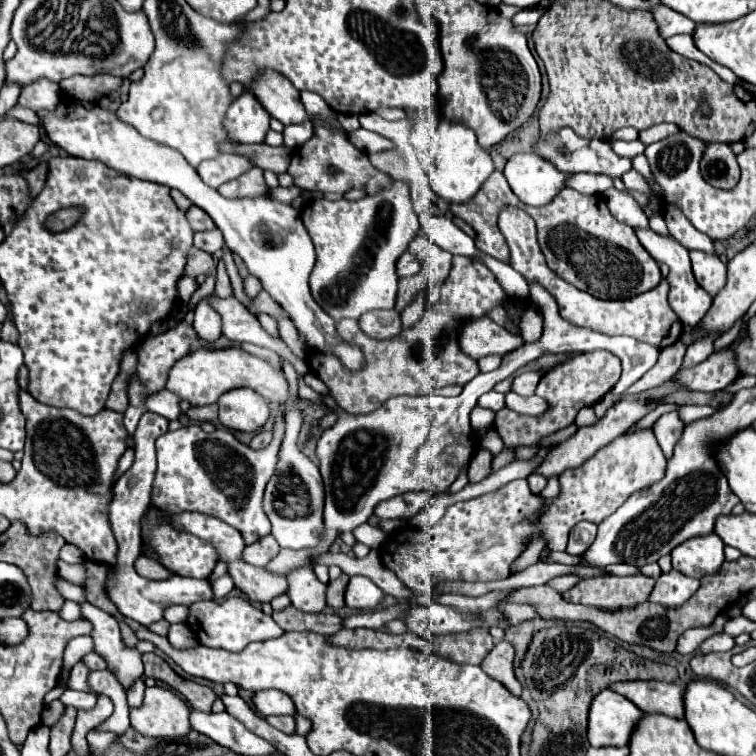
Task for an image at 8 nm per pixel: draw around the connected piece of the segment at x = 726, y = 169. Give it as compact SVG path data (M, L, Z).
M728 144L708 146L700 162L700 170L708 184L712 184L714 188L722 188L722 190L730 190L732 186L738 184L738 178L740 178L736 156L732 154Z

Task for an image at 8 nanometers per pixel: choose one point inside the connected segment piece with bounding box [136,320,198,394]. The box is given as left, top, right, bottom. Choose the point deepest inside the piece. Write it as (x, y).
(156, 354)

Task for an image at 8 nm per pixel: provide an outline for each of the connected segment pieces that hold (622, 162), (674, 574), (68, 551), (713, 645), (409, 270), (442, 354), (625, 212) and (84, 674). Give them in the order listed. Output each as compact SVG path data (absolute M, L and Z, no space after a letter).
M562 128L556 134L548 134L542 136L542 140L536 146L536 154L540 154L542 158L546 158L548 162L552 162L554 166L558 166L558 170L562 172L594 172L594 174L606 174L606 176L616 176L620 178L624 172L630 170L630 158L618 158L608 142L600 142L600 140L588 140L588 138L580 138L576 136L570 128Z
M670 570L668 574L662 574L656 580L656 586L650 592L648 602L654 602L666 608L678 608L698 590L698 586L700 586L700 580L684 576L678 570Z
M66 544L66 546L62 548L62 552L60 552L60 560L68 562L68 564L74 564L74 562L82 562L84 556L82 556L82 552L80 552L76 546Z
M722 632L722 634L714 634L708 640L704 640L702 646L700 646L700 652L702 654L708 654L708 652L728 652L732 646L734 646L734 638L730 638L728 634Z
M404 252L404 254L398 258L398 262L396 262L396 274L398 274L400 278L404 278L404 276L414 276L414 274L418 274L418 272L420 272L418 260L416 260L412 254Z
M454 256L450 276L440 288L440 300L420 318L420 322L416 322L412 328L402 330L398 336L390 340L374 340L368 338L358 328L356 320L344 318L338 322L338 334L342 334L346 342L354 342L354 346L358 346L364 352L362 370L346 370L342 362L334 358L334 354L318 354L318 350L308 350L310 352L308 368L316 376L320 368L320 380L330 388L332 398L348 414L374 412L386 400L400 394L420 396L420 394L432 394L436 388L452 384L464 386L480 372L480 368L474 358L466 356L460 350L458 346L460 328L468 320L488 316L498 306L500 306L500 284L496 284L494 274L482 262L464 256Z
M610 188L604 192L606 200L608 200L608 208L610 212L622 222L636 228L646 228L648 226L648 218L644 214L644 210L640 208L640 204L628 194L628 192L620 192L616 188Z
M80 660L76 662L76 666L72 668L72 676L70 676L70 688L72 690L84 690L84 692L92 692L90 686L86 684L86 678L88 678L88 672L90 668Z

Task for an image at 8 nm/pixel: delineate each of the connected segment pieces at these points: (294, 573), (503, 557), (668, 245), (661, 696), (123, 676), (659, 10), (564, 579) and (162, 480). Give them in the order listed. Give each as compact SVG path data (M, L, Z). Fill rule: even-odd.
M300 566L286 574L288 596L302 612L322 612L326 606L326 584L318 580L310 566Z
M640 428L634 432L624 432L614 442L602 446L594 456L590 456L582 466L568 468L560 474L560 494L556 498L542 498L534 494L528 486L528 480L512 480L498 488L496 492L478 496L474 500L452 504L446 510L446 518L442 518L436 526L422 530L422 528L406 528L404 532L390 534L386 542L380 546L380 558L386 568L390 568L404 586L412 588L422 596L434 596L434 586L438 582L490 582L510 576L512 562L532 544L534 538L542 536L546 548L554 552L564 552L568 544L568 532L582 520L600 524L608 518L626 498L644 486L658 482L666 470L666 456L662 454L652 428Z
M636 230L636 236L640 238L640 244L650 252L652 258L656 258L658 262L668 264L668 268L670 268L670 274L668 274L668 282L670 282L670 294L668 294L670 306L678 314L678 318L682 320L682 324L696 326L704 318L704 314L708 312L708 308L712 306L712 296L706 290L702 290L702 286L696 282L688 250L684 246L680 246L672 236L664 238L664 236L660 236L660 234L652 232L652 230Z
M618 682L610 690L624 694L646 714L664 714L670 718L684 718L684 688L668 682Z
M88 602L82 604L82 616L86 616L94 626L94 630L92 630L94 652L98 652L100 656L106 658L108 668L114 670L114 674L124 684L124 688L128 688L132 684L132 678L143 676L141 656L144 652L156 650L156 646L152 646L152 642L138 642L138 646L133 649L124 646L124 642L120 640L118 622L110 614L106 614L104 610L100 610Z
M656 6L652 14L658 22L662 38L672 38L676 34L694 34L696 30L696 24L690 18L682 16L676 10L670 10L668 6Z
M558 576L558 578L552 578L552 580L548 582L548 586L554 586L554 590L558 590L558 592L562 594L562 592L570 590L578 580L580 580L578 576Z
M274 418L274 438L266 448L254 450L240 444L230 430L204 432L198 424L168 430L156 440L158 470L152 488L152 506L168 512L196 510L216 516L242 532L246 544L270 534L270 522L262 510L266 482L274 476L280 446L284 440L286 420Z

